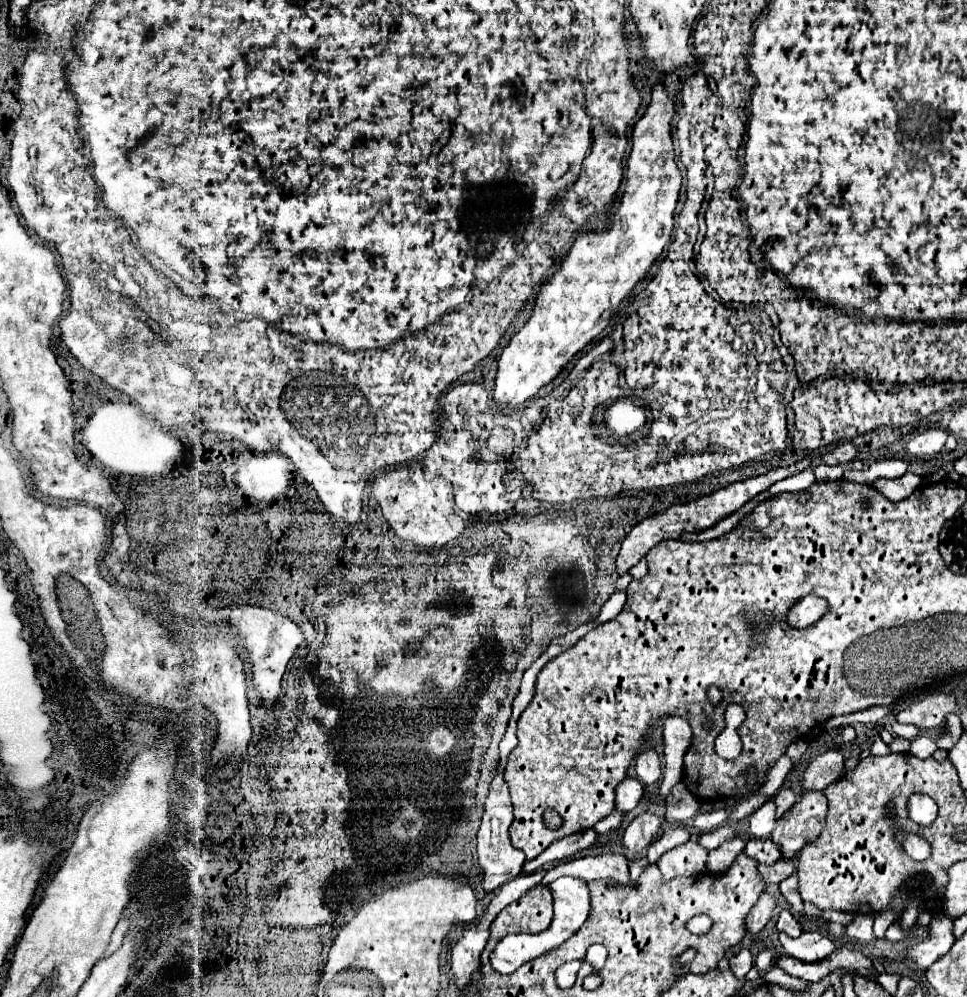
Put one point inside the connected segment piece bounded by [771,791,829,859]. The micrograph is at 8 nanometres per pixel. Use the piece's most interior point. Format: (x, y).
(802, 824)

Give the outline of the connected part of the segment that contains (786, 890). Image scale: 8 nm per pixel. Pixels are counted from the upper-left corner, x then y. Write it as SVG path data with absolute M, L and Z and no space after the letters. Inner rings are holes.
M791 875L791 877L783 879L783 881L779 883L779 891L781 891L781 895L789 901L789 905L791 905L791 909L793 909L793 911L803 913L801 897L799 897L799 891L797 891L797 877L795 877L795 875Z

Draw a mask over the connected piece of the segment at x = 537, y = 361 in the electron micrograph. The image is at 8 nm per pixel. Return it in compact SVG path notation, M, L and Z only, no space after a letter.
M655 85L645 115L633 125L633 133L631 133L633 147L627 159L627 181L621 203L611 213L611 227L605 233L585 233L575 239L573 247L563 257L559 271L555 271L541 285L531 317L527 319L523 329L511 337L509 345L503 349L499 357L493 397L501 405L519 407L527 399L535 397L543 385L551 383L563 371L569 359L581 349L585 349L605 329L609 317L617 311L619 303L633 291L637 281L647 275L653 261L663 253L665 245L669 243L673 231L673 211L677 207L677 197L681 189L681 173L675 163L675 151L671 141L671 121L675 113L677 111L667 89L663 85Z

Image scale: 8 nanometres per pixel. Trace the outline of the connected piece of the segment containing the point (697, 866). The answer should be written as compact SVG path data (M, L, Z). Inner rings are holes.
M689 841L681 845L675 851L665 853L661 861L657 861L657 867L661 872L661 879L669 881L675 877L697 877L705 871L709 851L699 841Z

